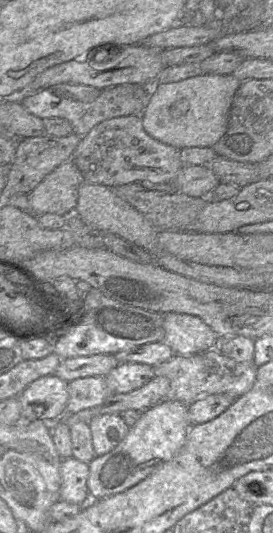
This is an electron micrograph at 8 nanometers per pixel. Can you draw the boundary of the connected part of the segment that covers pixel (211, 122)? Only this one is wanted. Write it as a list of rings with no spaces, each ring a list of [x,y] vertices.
[[[202,74],[173,83],[155,83],[141,114],[143,128],[154,139],[178,149],[214,146],[226,133],[233,97],[242,81],[231,75]]]

